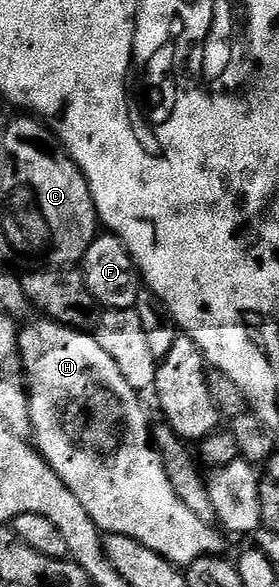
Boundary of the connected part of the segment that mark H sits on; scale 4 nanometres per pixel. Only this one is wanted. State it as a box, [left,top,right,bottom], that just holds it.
[20,318,225,566]

